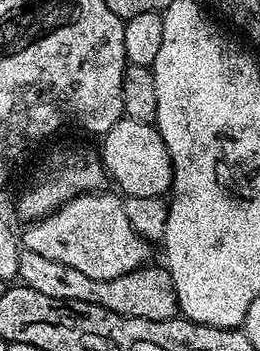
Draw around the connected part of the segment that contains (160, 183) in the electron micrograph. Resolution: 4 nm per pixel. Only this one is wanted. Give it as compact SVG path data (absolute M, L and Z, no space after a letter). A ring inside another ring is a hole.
M124 118L117 121L109 131L102 133L101 140L101 159L106 175L115 179L114 187L124 197L166 197L170 193L171 179L175 171L171 165L169 150L154 123L146 124Z

